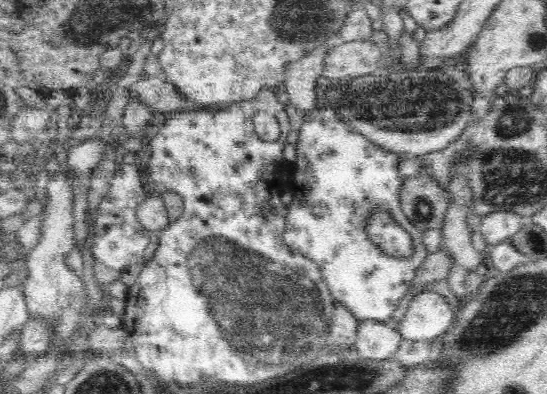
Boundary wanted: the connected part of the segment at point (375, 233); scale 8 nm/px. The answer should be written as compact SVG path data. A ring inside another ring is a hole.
M374 211L366 220L365 233L370 242L378 244L386 256L412 256L411 234L400 227L388 211Z

